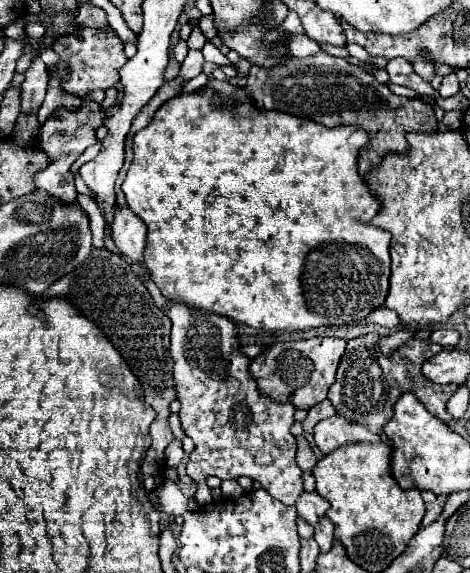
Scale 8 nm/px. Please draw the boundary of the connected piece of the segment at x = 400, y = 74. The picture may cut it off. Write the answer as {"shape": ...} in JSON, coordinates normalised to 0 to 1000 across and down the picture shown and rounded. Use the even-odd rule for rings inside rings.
{"shape":[[[836,101],[836,105],[828,105],[828,112],[823,112],[819,122],[828,129],[828,143],[832,147],[866,150],[866,154],[883,157],[896,168],[921,171],[926,157],[917,154],[913,143],[904,143],[896,133],[883,129],[883,122],[879,122],[879,115],[874,115],[870,105],[862,105],[862,101]]]}

